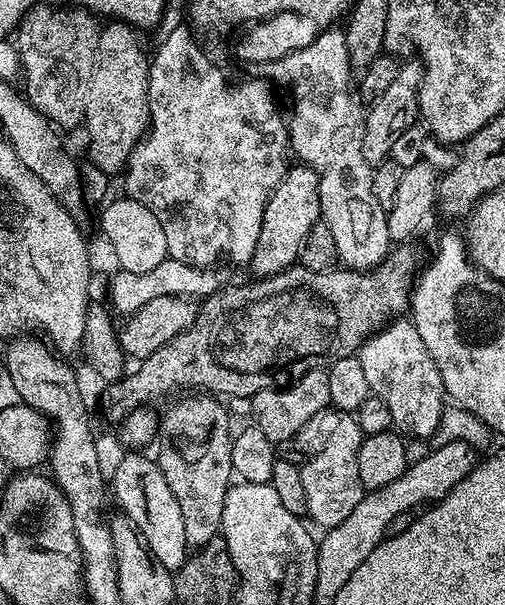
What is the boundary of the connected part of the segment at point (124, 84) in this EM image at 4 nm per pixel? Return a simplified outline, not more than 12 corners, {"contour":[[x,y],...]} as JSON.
{"contour":[[126,22],[100,31],[84,118],[94,165],[146,135],[150,59]]}

